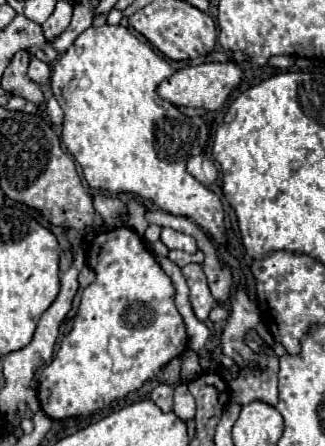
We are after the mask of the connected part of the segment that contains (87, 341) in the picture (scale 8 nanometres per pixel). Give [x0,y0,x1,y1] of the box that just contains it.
[39,227,187,419]

